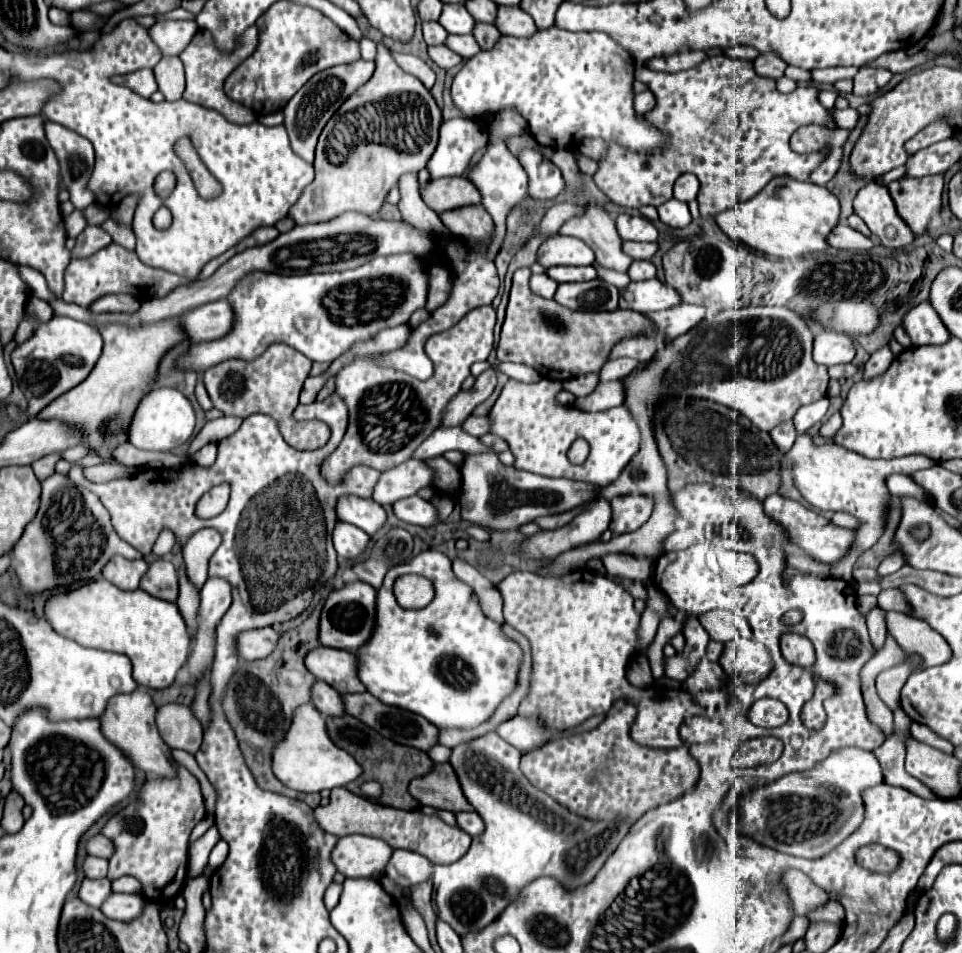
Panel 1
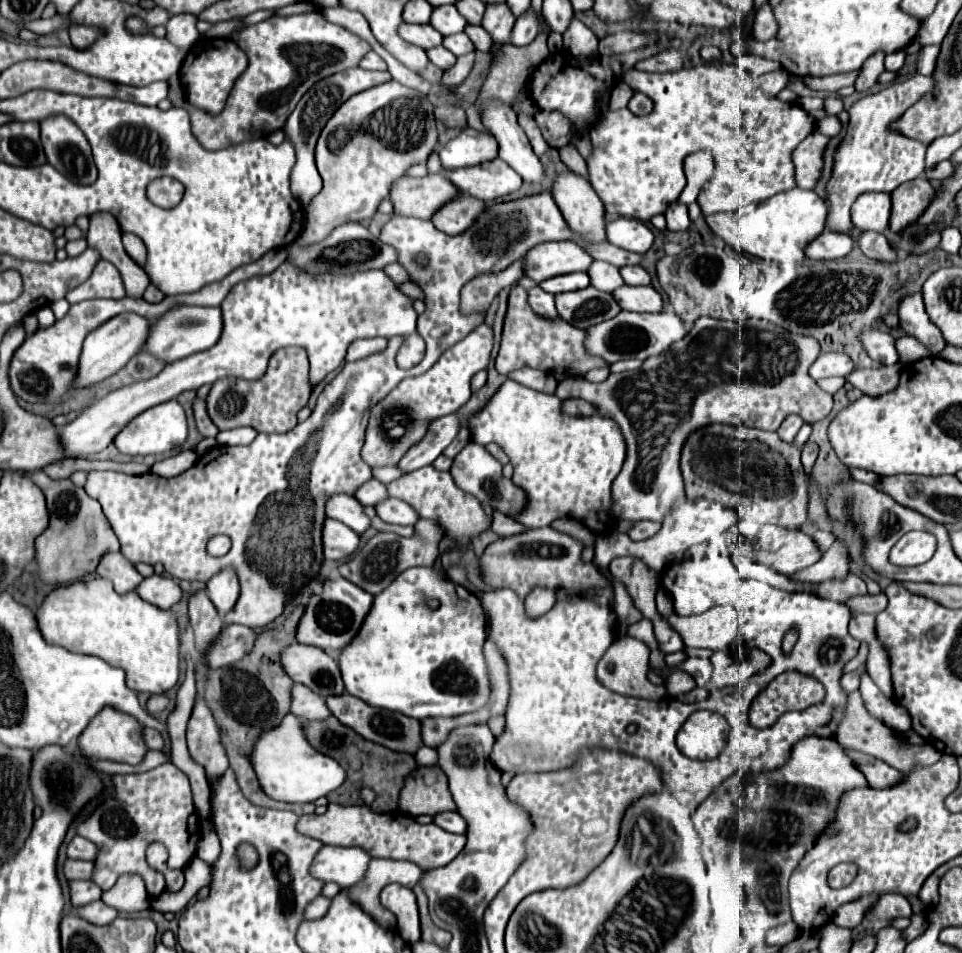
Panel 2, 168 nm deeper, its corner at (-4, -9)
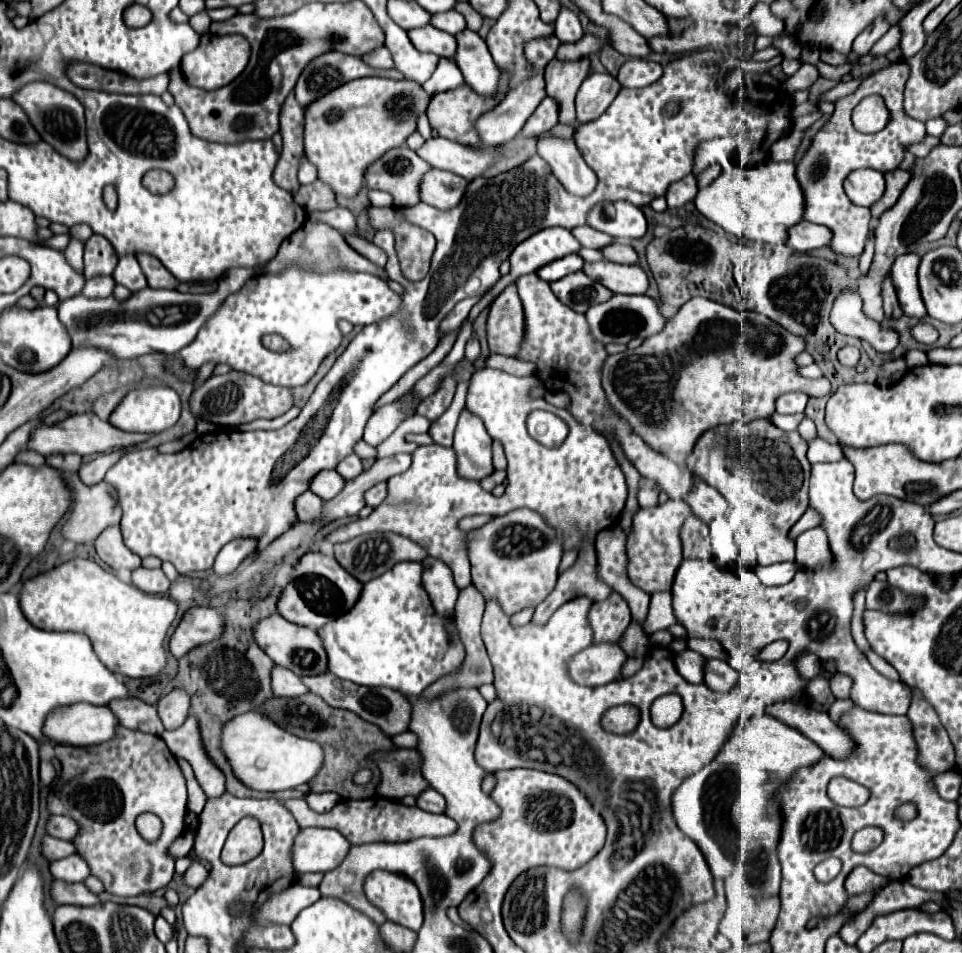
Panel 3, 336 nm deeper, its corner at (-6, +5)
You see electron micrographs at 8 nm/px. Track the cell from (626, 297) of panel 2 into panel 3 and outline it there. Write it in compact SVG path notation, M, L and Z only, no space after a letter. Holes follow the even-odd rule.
M595 262L585 264L583 272L593 280L599 280L605 288L615 294L645 294L649 288L649 278L641 266L621 266L615 262Z

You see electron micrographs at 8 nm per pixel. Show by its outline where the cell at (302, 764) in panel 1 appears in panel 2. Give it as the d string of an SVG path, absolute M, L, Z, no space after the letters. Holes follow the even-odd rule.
M287 714L277 730L261 734L257 746L253 746L253 770L257 780L261 780L261 790L279 802L313 802L345 782L345 770L307 742L301 730L301 720L293 714Z

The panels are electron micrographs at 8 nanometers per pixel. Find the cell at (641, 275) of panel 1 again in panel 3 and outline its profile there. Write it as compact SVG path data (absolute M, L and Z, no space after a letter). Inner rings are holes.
M611 244L607 248L603 248L603 254L607 260L617 262L617 264L639 264L639 256L637 252L629 246L629 244Z

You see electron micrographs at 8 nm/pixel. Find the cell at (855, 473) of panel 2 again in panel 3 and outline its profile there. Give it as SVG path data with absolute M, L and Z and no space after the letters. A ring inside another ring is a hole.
M817 436L813 442L809 442L807 458L811 464L815 464L815 462L837 462L843 460L845 456L839 444L829 444Z

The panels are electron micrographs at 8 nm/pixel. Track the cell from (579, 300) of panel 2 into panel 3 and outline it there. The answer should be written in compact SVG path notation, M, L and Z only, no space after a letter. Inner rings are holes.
M575 272L551 282L551 290L565 306L573 308L579 314L585 314L591 306L607 302L613 296L611 290L607 290L597 280L591 280L585 272Z

